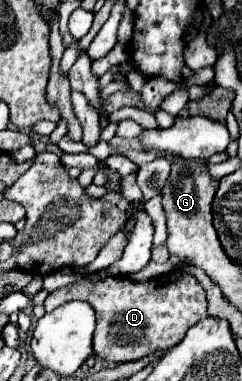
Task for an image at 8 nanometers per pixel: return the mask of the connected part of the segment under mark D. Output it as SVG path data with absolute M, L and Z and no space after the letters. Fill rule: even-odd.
M172 271L166 277L150 279L144 283L126 277L108 277L100 281L76 281L62 289L52 291L44 307L54 311L68 301L86 301L96 311L94 329L94 353L110 363L138 361L154 351L166 351L178 345L186 331L208 317L206 295L200 283L188 271Z

